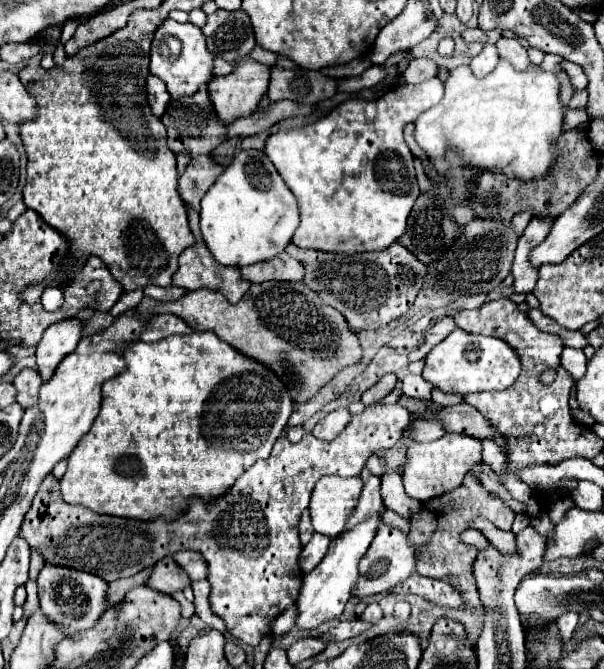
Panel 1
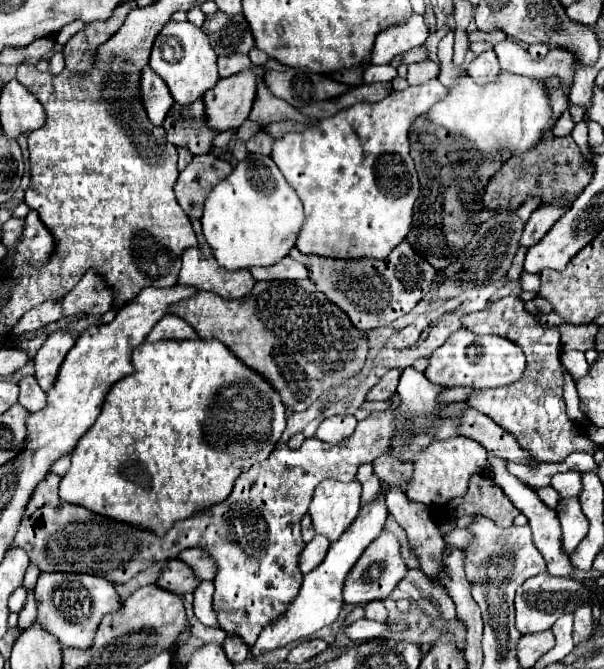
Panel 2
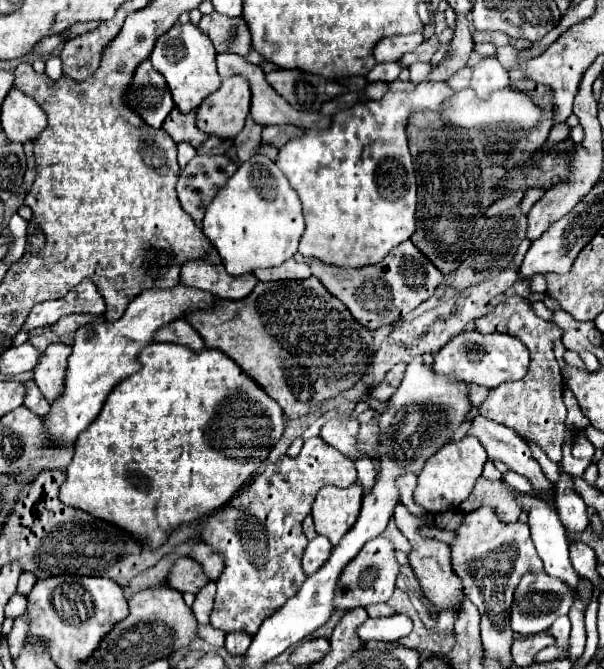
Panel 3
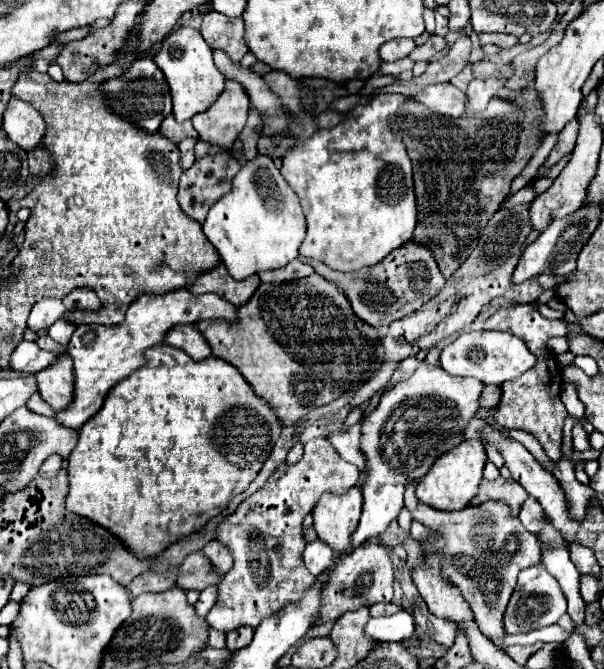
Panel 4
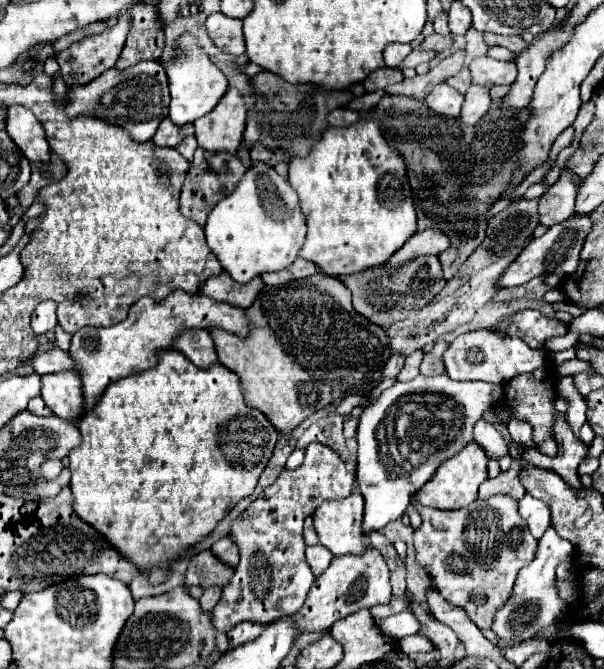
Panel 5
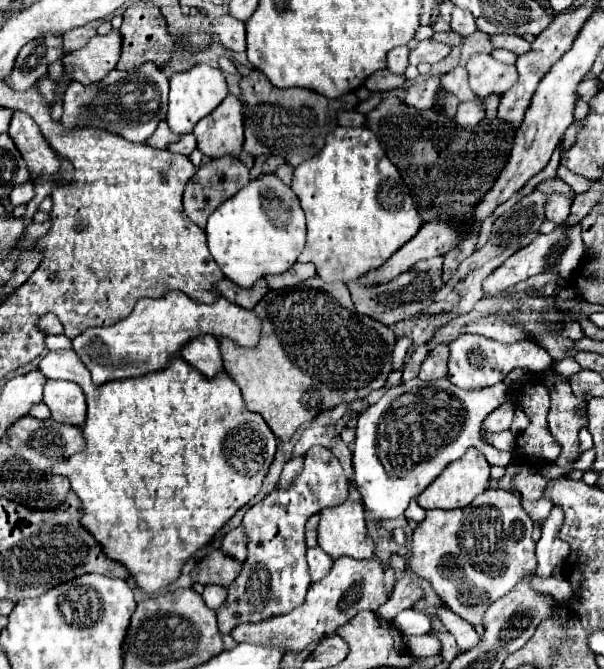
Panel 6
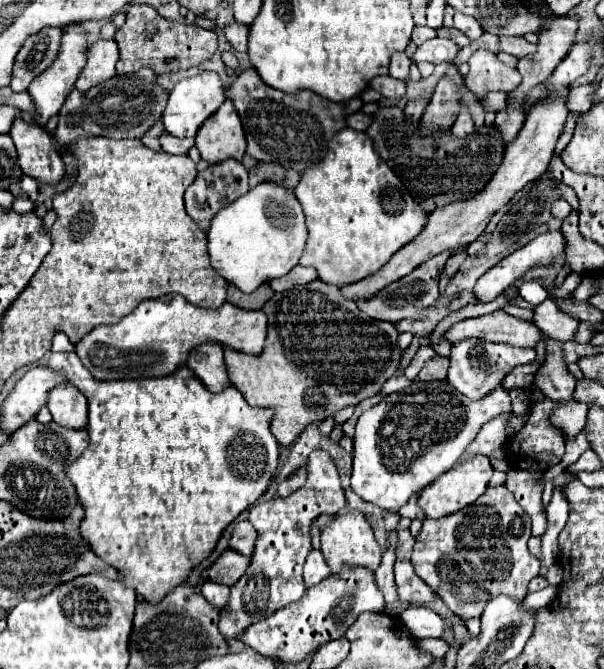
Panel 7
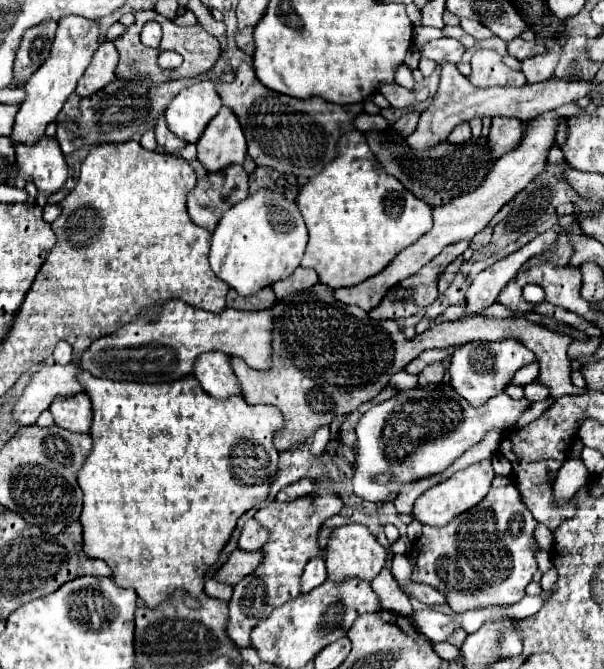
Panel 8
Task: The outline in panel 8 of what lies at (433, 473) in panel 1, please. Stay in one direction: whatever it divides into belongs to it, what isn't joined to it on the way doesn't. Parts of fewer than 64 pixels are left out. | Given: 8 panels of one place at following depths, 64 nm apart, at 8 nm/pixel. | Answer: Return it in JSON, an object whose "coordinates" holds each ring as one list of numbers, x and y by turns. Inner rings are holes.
{"coordinates":[[482,460,476,462,464,470,458,470,452,478,448,478,446,482,440,482,438,486,432,486,430,490,426,490,416,502,414,502,414,510,412,516,414,520,418,520,420,524,430,524,436,528,446,526,450,520,454,520,456,516,464,514,466,510,474,508,490,490,490,484,494,480,494,470,492,470,492,462,490,460]]}

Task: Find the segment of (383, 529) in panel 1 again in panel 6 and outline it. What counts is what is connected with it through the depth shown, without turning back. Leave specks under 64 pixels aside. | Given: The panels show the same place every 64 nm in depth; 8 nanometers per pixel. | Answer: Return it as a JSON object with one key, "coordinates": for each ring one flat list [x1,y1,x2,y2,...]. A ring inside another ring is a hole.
{"coordinates":[[340,558,334,562,328,576,324,576,320,582,314,582,308,588,304,604,298,608,272,616,268,620,256,622,256,624,240,624,232,630,232,638,236,642,248,642,248,644,264,644,282,648,286,652,302,652,310,642,320,642,326,636,332,636,342,628,348,620,352,620,362,610,378,610,386,600,384,590,384,568,382,562,376,560,352,560,352,558]]}

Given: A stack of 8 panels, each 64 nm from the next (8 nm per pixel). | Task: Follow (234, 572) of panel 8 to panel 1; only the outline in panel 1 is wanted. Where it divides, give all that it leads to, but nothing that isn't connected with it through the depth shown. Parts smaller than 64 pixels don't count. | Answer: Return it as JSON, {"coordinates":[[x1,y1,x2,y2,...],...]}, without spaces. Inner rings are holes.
{"coordinates":[[172,558,160,560,160,564,154,566,152,576,148,578,148,586,156,588,158,592,164,592,164,594,182,592,190,584,192,584,192,580,188,578,188,574]]}

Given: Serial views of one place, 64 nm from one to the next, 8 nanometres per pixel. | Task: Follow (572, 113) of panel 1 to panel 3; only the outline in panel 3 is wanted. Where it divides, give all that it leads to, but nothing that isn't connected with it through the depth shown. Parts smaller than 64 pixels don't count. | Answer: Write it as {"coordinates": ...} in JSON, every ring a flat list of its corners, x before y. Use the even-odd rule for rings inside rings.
{"coordinates":[[566,124,552,126,550,136,548,136,548,148,552,148,552,144,558,144,560,140,566,140,566,138,568,138,568,126]]}

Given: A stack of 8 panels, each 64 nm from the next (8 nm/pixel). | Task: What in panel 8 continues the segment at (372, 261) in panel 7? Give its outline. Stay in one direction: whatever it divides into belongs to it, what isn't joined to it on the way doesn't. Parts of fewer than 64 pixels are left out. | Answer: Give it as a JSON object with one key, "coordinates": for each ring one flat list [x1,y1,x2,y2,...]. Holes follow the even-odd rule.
{"coordinates":[[358,130,346,132,338,144,338,156,324,170,310,178,310,182,300,190,298,208,304,216,310,242,306,246,302,266,318,272,320,282,332,290,356,286,378,272,382,272,404,248,414,244,420,236,432,228,432,208,406,190,396,178,384,172,376,156,372,154,366,136]]}

